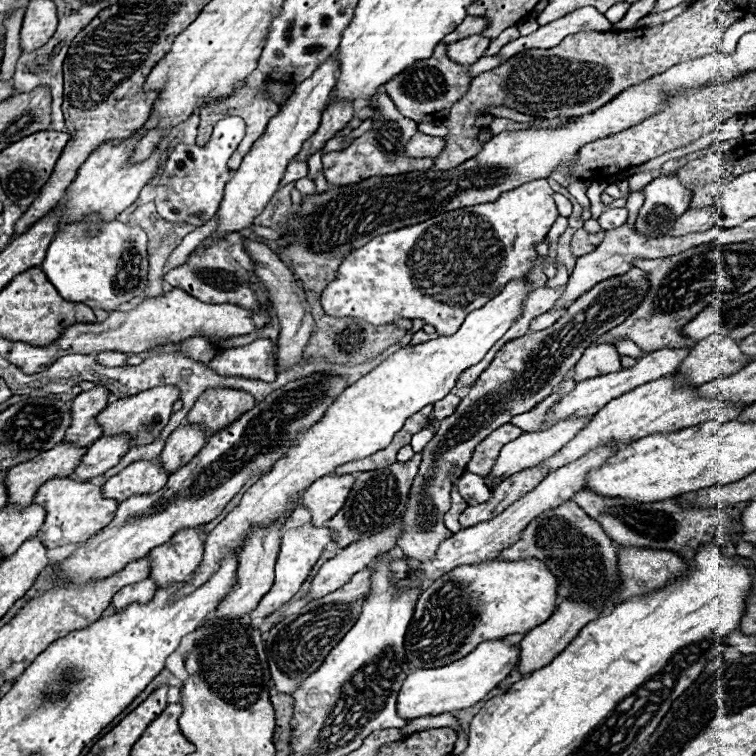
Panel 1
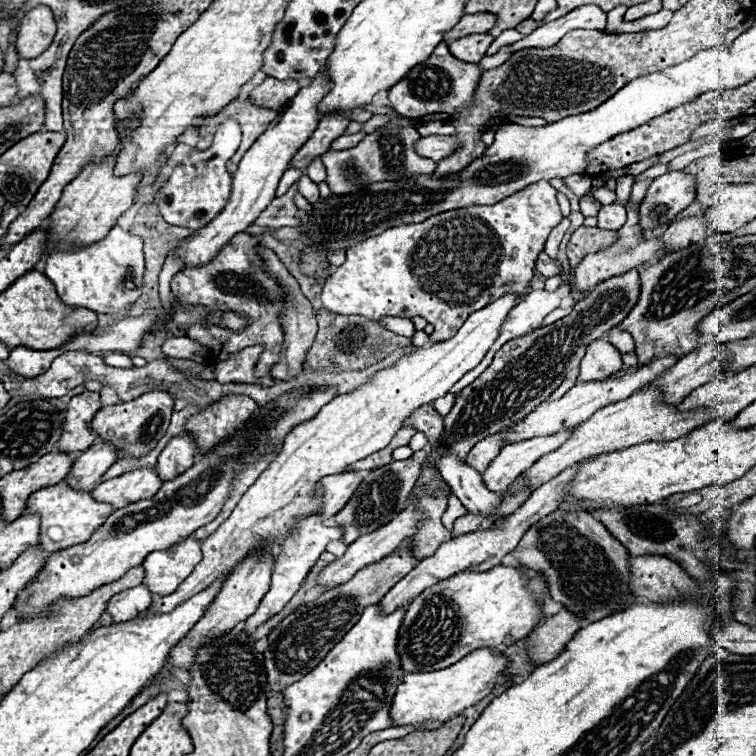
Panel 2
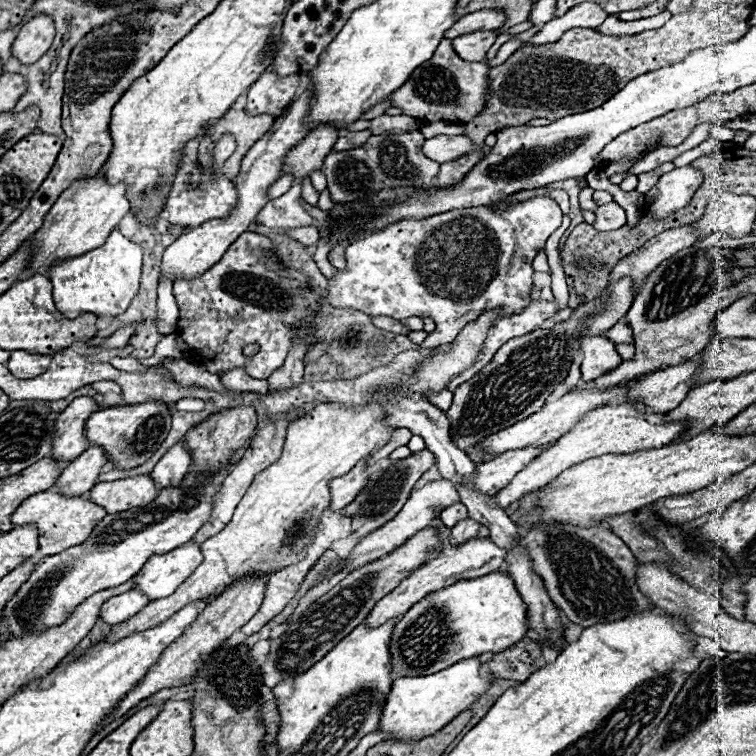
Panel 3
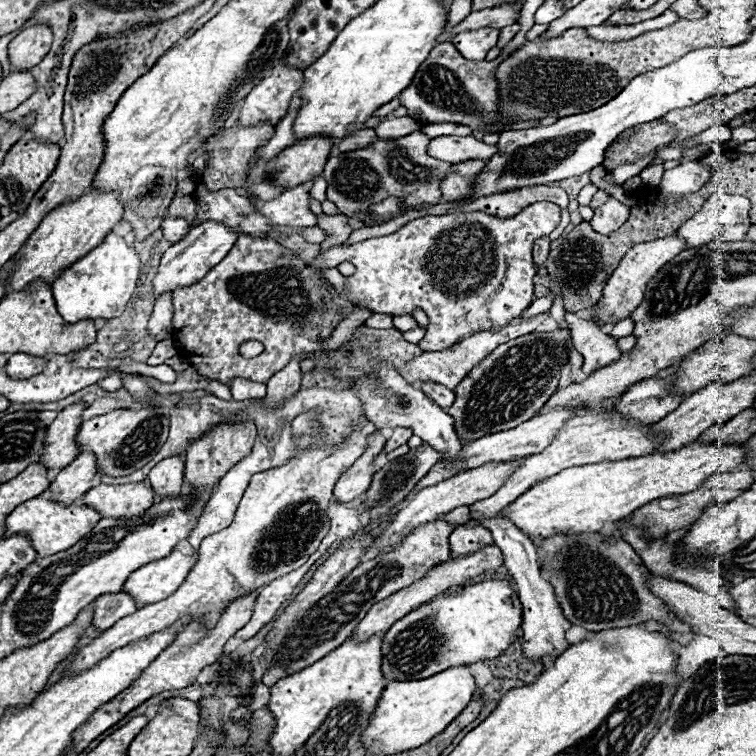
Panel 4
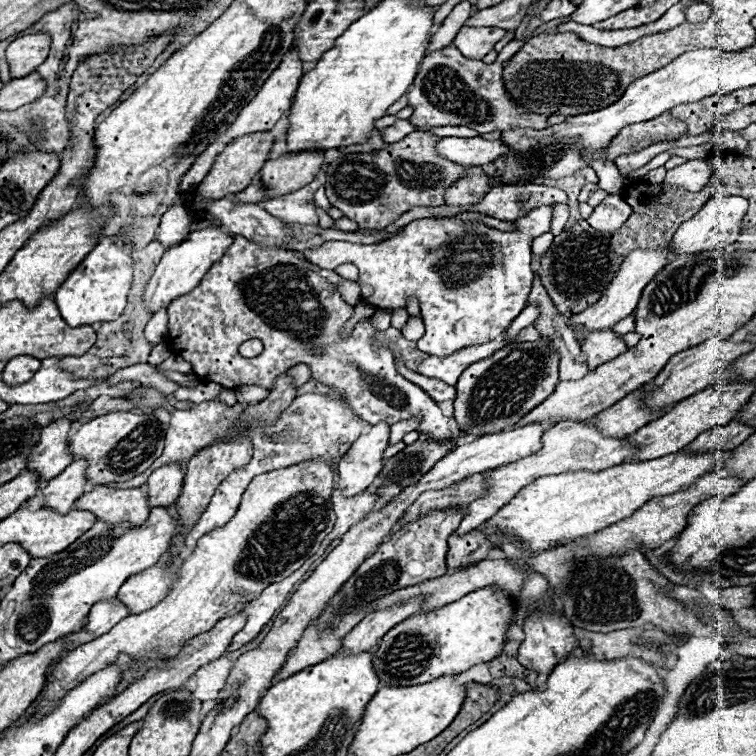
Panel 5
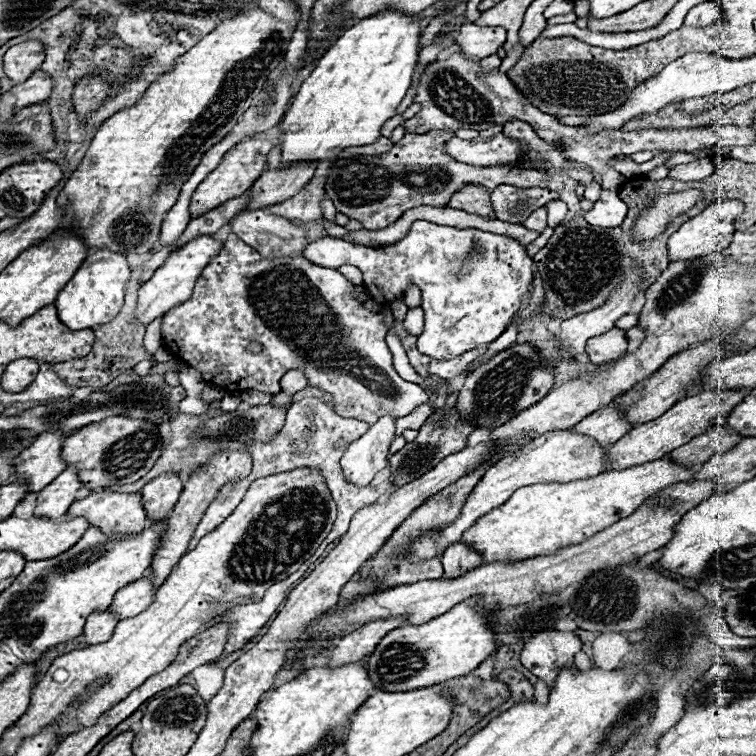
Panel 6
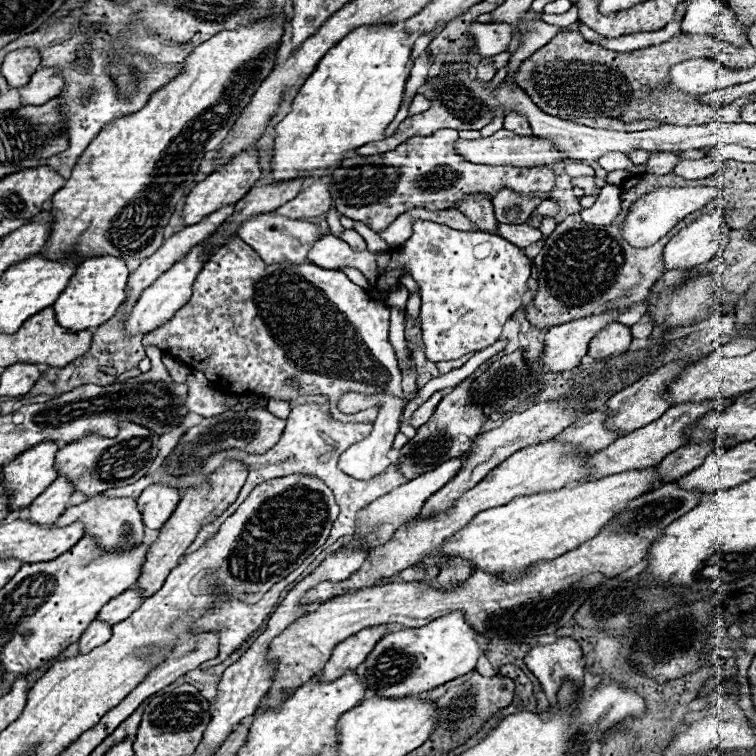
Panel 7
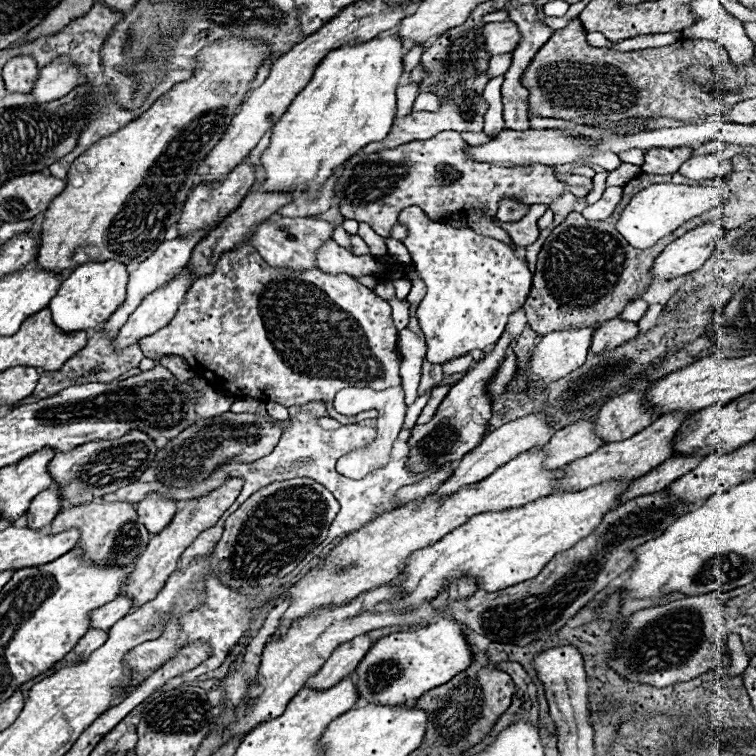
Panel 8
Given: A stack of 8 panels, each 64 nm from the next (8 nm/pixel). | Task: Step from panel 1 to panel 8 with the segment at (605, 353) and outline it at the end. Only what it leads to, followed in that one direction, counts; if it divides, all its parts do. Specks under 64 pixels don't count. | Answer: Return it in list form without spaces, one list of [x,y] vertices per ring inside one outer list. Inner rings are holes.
[[[612,318],[606,324],[598,326],[592,336],[592,354],[602,354],[606,350],[618,348],[620,344],[626,344],[628,340],[638,336],[638,326],[634,322],[624,322],[620,318]]]

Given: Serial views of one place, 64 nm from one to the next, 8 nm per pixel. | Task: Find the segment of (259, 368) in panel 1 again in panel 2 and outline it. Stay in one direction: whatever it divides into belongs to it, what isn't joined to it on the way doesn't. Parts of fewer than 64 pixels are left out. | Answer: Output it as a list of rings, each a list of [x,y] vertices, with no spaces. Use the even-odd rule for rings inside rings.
[[[262,344],[246,347],[244,350],[240,350],[236,356],[228,356],[228,360],[222,360],[220,364],[212,364],[210,370],[214,372],[216,380],[222,384],[228,384],[228,382],[260,384],[260,386],[274,384],[274,380],[270,376],[258,378],[254,374],[254,366],[262,352],[264,352]]]

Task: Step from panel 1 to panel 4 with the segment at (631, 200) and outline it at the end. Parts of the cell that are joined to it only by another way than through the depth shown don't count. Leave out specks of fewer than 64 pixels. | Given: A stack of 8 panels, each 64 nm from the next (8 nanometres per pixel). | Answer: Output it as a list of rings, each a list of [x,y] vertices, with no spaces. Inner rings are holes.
[[[656,164],[656,166],[652,166],[652,168],[642,170],[642,172],[640,172],[640,178],[642,178],[642,184],[644,184],[644,186],[654,188],[654,186],[658,186],[658,184],[660,184],[662,174],[664,174],[662,164]]]

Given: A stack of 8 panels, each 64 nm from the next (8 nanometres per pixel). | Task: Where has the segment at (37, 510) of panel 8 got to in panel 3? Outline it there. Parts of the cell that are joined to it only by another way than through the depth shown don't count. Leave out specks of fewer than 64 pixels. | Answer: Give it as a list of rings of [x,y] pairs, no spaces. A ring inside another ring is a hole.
[[[90,446],[86,452],[82,452],[76,460],[72,460],[58,482],[54,484],[58,492],[66,496],[80,496],[86,494],[92,484],[96,484],[96,478],[100,476],[102,468],[108,466],[108,456],[100,446]]]

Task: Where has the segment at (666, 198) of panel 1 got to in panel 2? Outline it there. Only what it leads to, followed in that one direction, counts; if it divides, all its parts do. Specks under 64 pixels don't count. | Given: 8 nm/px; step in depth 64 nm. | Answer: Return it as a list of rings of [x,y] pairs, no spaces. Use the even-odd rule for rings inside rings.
[[[666,172],[654,178],[644,202],[640,204],[640,228],[656,228],[656,224],[672,222],[696,198],[694,178],[688,174]]]

